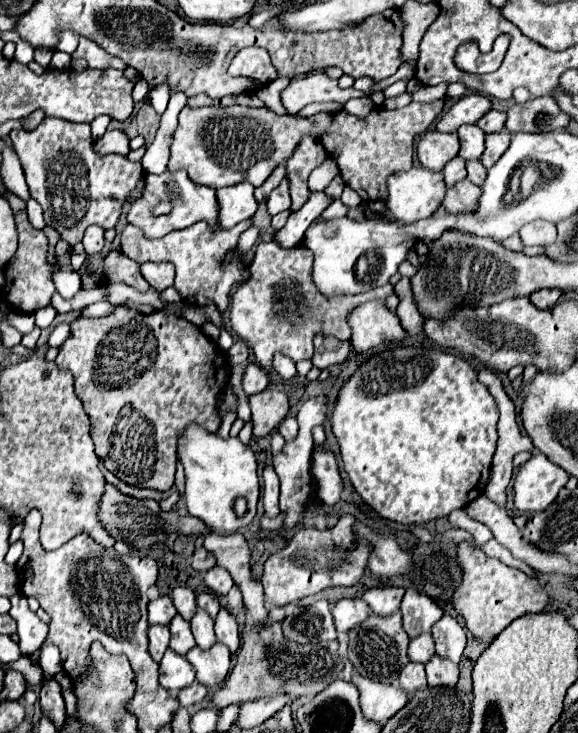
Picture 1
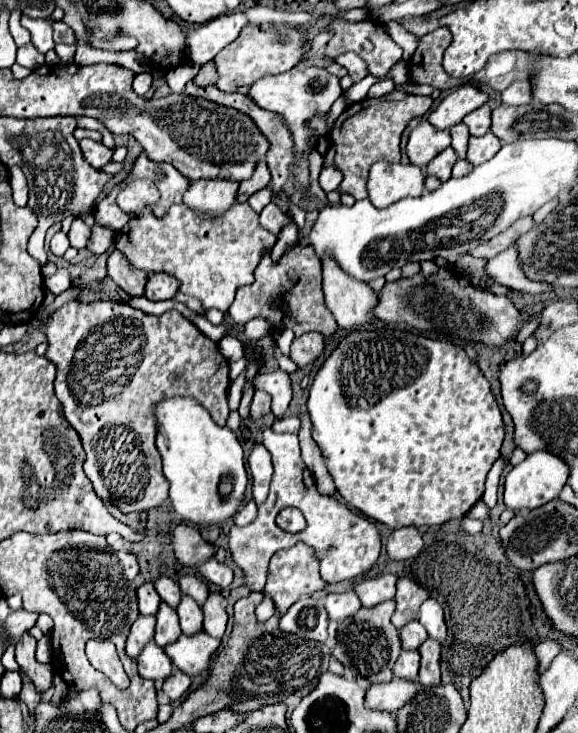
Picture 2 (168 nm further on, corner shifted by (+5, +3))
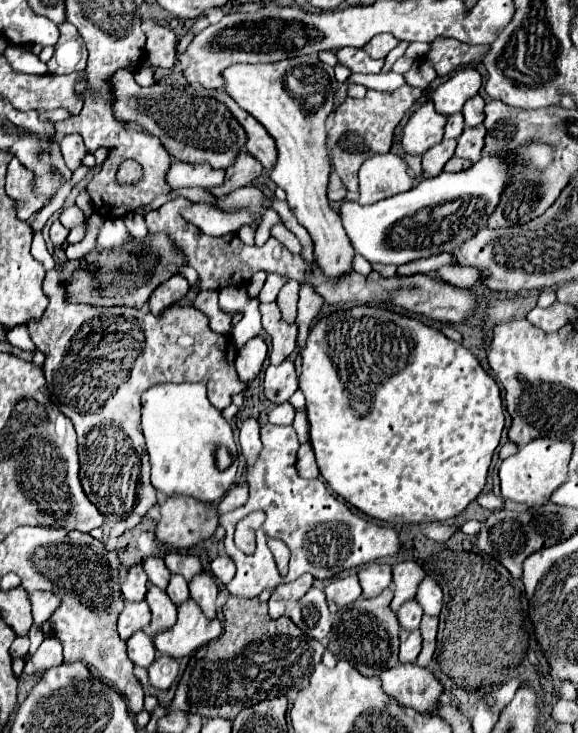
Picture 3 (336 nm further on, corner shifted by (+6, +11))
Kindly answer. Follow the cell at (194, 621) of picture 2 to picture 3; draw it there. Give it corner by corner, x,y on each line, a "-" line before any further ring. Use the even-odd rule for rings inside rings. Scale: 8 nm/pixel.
172,575
166,593
168,593
168,597
172,599
174,605
182,605
182,601
188,601
188,599
190,599
188,583
186,583
184,577
178,577
178,575

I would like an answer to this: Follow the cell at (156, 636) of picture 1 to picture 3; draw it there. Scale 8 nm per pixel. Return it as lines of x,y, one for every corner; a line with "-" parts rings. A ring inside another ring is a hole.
146,601
126,603
124,611
118,617
118,633
124,641
128,641
136,631
144,629
150,623
150,609

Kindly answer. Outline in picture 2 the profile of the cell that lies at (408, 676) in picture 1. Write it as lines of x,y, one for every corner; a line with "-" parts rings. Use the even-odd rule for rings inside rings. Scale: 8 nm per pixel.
401,651
399,659
395,661
393,673
401,679
409,679
409,681
417,681
417,673
419,673
419,651

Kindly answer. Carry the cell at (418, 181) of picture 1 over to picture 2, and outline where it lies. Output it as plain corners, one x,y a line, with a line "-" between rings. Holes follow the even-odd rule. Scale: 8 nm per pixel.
379,161
369,169
369,201
375,207
385,209
403,197
419,197
423,191
423,181
425,175
417,165

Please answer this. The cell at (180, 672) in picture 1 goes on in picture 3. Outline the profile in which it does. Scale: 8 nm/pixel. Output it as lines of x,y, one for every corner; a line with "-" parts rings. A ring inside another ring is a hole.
138,631
128,639
128,657
138,667
150,667
158,657
152,637
146,631

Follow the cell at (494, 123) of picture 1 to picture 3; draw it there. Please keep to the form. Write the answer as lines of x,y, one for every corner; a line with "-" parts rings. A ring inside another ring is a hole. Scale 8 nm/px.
480,95
472,97
470,101
466,101
464,109
462,109
462,115
464,115
464,121
466,121
466,127
476,127
484,121
484,99

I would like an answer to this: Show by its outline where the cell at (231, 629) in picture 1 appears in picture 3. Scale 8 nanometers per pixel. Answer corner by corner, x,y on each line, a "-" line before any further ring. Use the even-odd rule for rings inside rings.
200,573
190,581
190,597
198,603
202,613
208,619
216,617
216,595
218,595
218,585
208,573

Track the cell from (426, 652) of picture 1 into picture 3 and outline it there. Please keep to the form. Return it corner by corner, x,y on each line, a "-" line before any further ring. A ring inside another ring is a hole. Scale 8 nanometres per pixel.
416,599
406,601
406,603
402,605
402,609
396,613
396,617
398,617
398,621
400,621
402,629
410,629
410,631
414,631
414,629
418,629
418,627
420,627
422,607
416,603

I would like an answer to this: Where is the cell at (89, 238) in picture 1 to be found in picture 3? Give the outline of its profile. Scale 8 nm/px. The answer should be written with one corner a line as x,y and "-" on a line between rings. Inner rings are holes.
76,205
64,209
62,215
60,215
60,223
62,223
66,229
74,229
74,227
82,225
82,223
84,223
84,213
82,213
82,209
76,207

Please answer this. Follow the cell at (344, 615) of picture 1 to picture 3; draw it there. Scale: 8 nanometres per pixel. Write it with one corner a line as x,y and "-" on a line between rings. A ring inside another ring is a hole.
348,575
348,577
340,577
340,579
332,579
326,589
326,599
334,601
338,607
346,607
350,605
350,601
356,601
362,593
358,577
356,575

